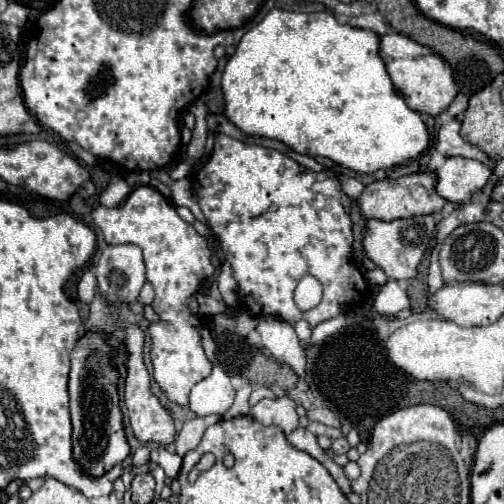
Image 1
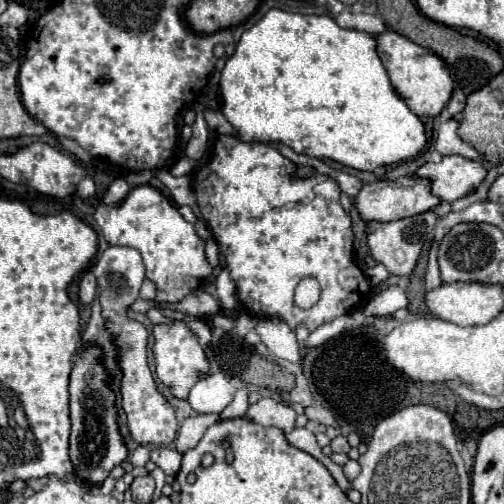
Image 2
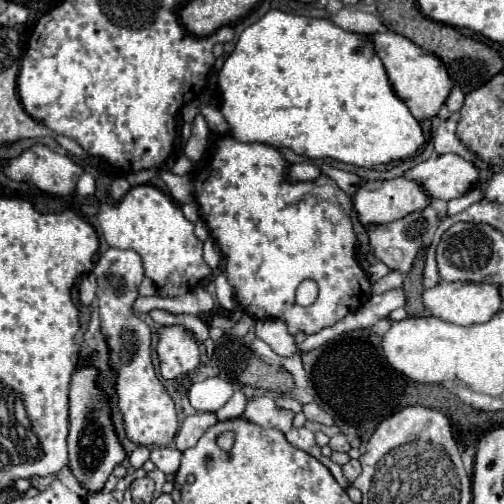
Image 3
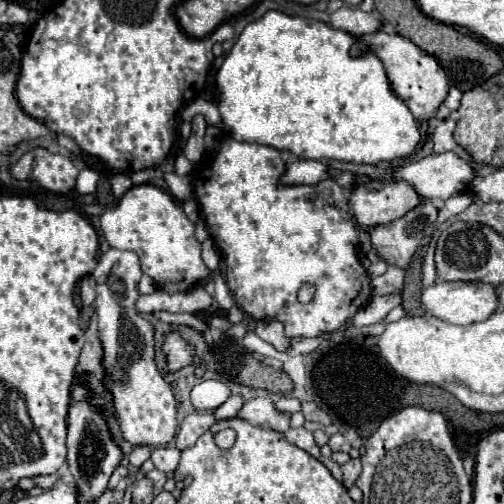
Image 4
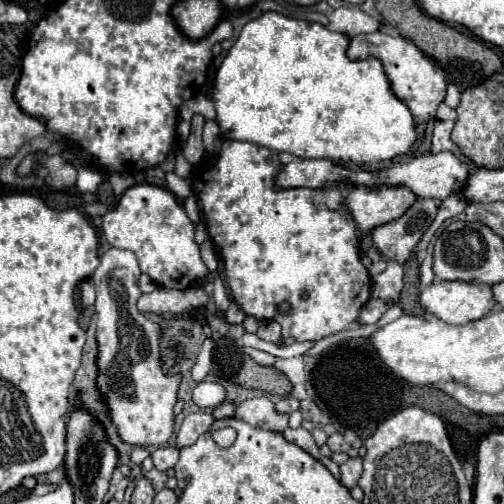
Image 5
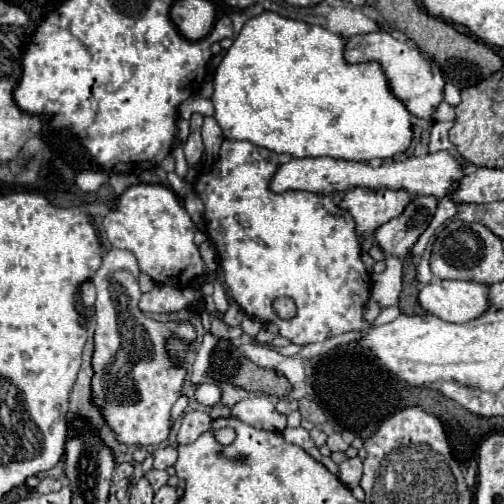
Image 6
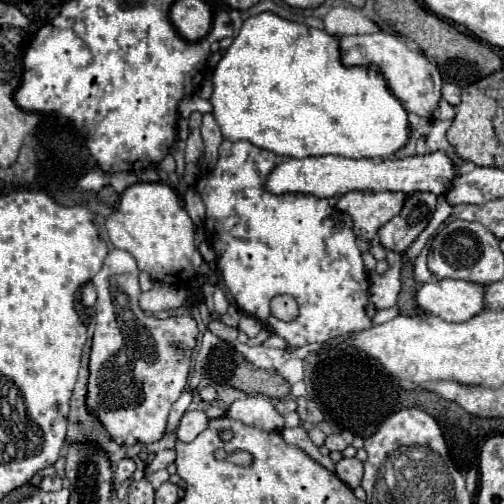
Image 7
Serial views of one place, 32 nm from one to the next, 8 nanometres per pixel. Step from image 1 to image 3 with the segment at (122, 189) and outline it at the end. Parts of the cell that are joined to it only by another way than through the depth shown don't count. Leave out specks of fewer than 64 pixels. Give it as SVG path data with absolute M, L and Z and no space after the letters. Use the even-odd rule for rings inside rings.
M116 176L116 178L112 180L110 196L112 196L112 200L120 200L128 190L130 190L130 182L128 182L124 176Z

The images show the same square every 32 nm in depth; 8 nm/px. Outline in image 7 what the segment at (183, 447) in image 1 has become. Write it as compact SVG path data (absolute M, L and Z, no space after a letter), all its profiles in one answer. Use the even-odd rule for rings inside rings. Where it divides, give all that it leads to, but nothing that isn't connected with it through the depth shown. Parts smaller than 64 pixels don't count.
M188 410L184 412L184 416L180 418L180 426L176 430L176 436L184 442L194 440L204 428L208 426L208 416L204 412L196 412L196 410Z

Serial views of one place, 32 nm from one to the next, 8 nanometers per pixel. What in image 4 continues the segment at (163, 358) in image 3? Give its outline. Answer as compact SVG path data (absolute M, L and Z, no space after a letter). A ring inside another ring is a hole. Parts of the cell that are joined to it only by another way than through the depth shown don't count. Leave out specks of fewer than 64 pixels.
M170 334L166 338L164 352L168 358L168 370L170 372L194 362L194 348L190 344L186 344L178 334Z

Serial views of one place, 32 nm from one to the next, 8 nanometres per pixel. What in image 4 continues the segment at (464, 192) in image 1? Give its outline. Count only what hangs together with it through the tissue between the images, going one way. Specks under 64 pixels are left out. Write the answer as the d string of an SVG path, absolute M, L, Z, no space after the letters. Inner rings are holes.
M454 152L430 154L392 172L394 180L408 182L424 200L448 200L450 196L458 196L468 188L472 176L472 166Z

